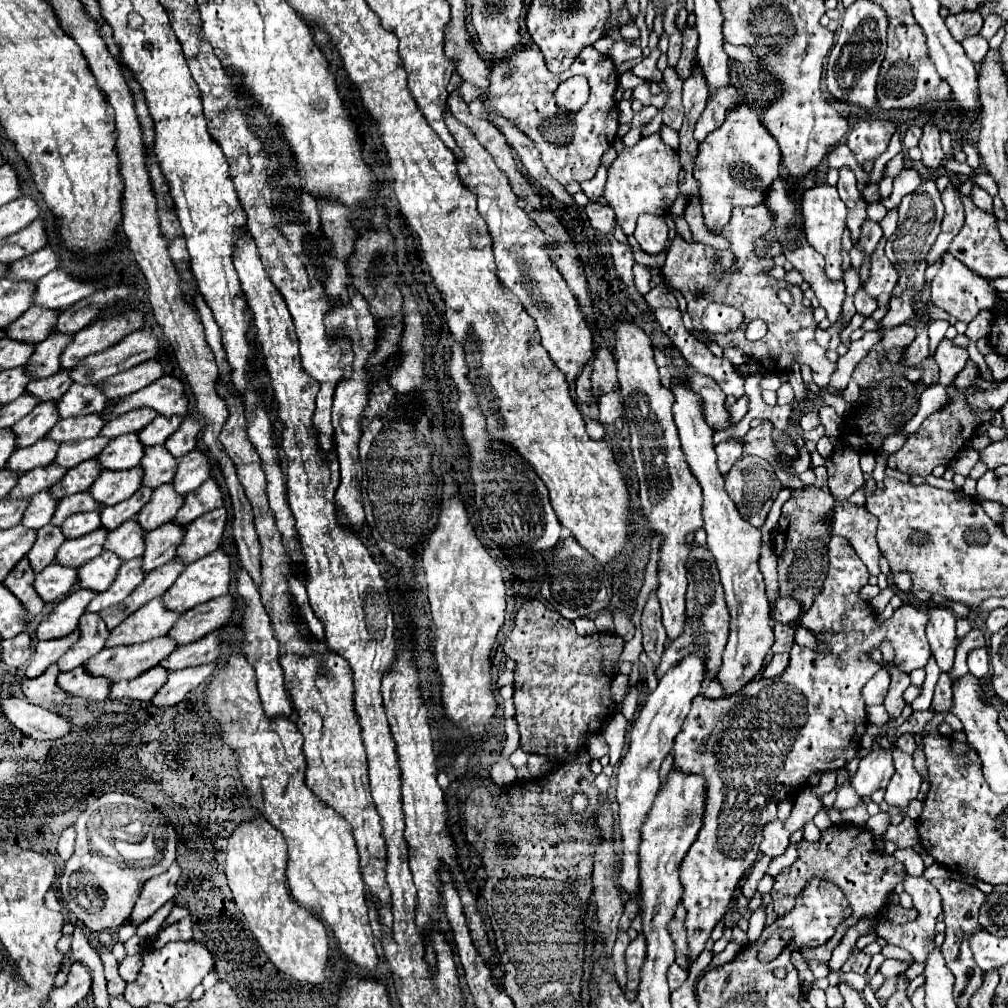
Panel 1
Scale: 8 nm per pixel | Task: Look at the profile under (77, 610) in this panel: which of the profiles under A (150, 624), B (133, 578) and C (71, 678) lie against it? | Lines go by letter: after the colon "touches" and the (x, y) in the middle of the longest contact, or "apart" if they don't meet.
A: apart
B: touches (89, 602)
C: apart

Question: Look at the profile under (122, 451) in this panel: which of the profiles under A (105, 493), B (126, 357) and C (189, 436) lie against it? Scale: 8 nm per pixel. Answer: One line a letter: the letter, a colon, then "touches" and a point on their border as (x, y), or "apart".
A: touches (118, 470)
B: apart
C: apart

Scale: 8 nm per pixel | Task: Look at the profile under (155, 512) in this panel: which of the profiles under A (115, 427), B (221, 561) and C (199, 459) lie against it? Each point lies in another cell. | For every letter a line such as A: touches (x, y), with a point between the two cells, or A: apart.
A: apart
B: apart
C: touches (174, 491)

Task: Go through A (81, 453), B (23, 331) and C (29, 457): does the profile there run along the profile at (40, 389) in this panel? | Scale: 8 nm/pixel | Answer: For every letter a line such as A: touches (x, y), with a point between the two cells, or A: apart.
A: apart
B: apart
C: apart

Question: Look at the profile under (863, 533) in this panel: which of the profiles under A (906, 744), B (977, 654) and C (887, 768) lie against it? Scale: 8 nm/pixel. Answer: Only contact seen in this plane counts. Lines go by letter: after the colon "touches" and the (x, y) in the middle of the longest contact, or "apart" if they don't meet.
A: apart
B: apart
C: apart

